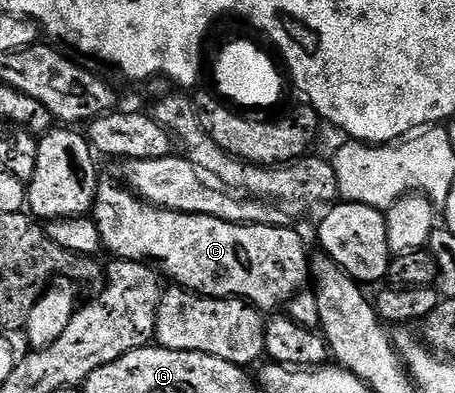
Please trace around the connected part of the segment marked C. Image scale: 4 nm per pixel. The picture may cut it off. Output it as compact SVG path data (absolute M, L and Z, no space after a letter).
M100 180L96 191L93 220L103 240L103 249L120 261L146 261L164 278L172 277L176 286L205 297L238 297L260 311L286 306L291 296L300 293L311 275L311 257L303 237L294 227L235 224L209 215L193 215L162 209L142 201L122 184Z

